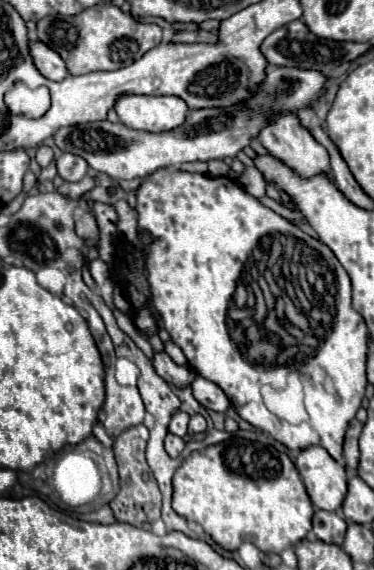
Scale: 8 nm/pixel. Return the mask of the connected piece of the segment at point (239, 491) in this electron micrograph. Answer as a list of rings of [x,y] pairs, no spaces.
[[[230,438],[228,442],[220,442],[220,444],[214,444],[214,446],[208,446],[204,450],[198,450],[198,452],[192,452],[184,462],[182,466],[176,470],[174,474],[174,498],[172,498],[172,506],[178,514],[182,514],[186,520],[194,520],[198,522],[212,538],[214,542],[218,542],[224,550],[236,550],[242,542],[252,542],[256,548],[260,548],[262,552],[274,552],[274,554],[282,554],[282,550],[298,544],[300,540],[306,538],[306,534],[312,530],[312,514],[314,514],[314,506],[310,502],[310,496],[306,494],[306,488],[300,480],[300,474],[294,466],[294,462],[288,458],[288,454],[284,452],[278,452],[274,446],[270,444],[262,444],[262,442],[252,442],[252,440],[244,440],[244,438]]]

